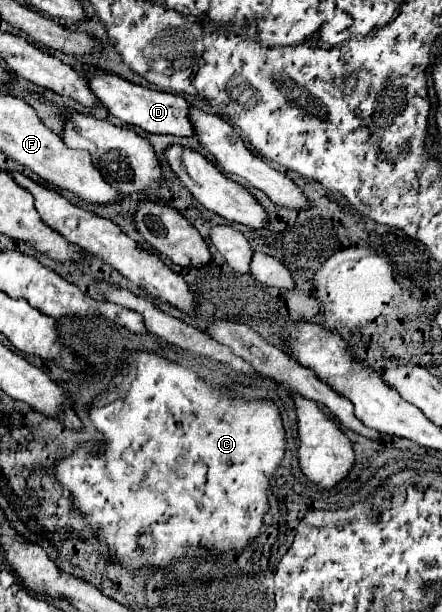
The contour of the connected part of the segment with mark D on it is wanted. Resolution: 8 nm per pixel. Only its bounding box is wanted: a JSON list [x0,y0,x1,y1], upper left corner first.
[90,72,194,136]

